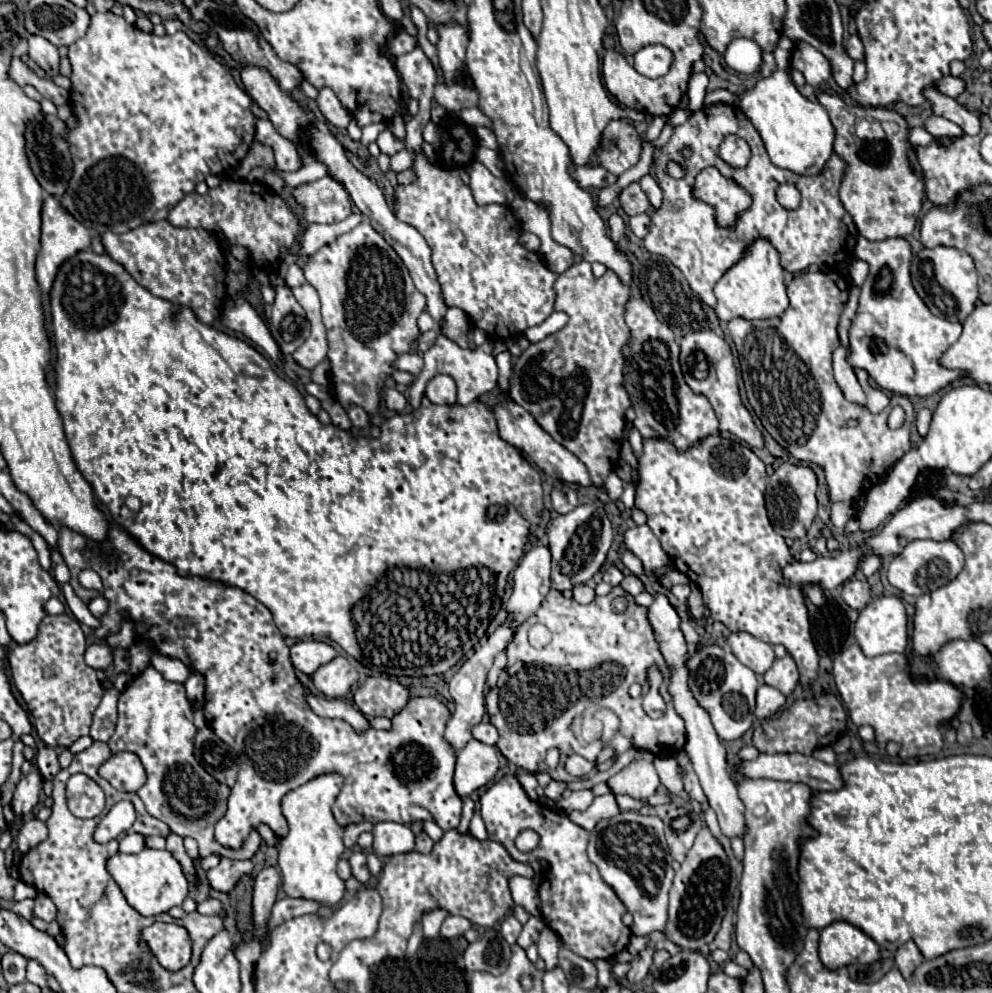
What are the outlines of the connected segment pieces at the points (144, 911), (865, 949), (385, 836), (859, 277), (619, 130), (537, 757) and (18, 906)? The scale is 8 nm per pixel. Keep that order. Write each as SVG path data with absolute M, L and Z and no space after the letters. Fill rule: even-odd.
M142 849L136 855L116 853L108 861L108 869L116 879L116 883L120 885L122 893L126 895L126 901L144 917L168 913L172 907L182 905L182 901L188 897L190 891L190 883L182 871L182 865L168 851Z
M834 921L820 931L820 961L826 969L840 969L850 963L874 963L880 959L878 945L858 927Z
M382 821L374 825L372 835L374 835L372 849L378 857L390 857L414 849L414 833L408 825Z
M854 259L854 261L850 263L850 267L848 267L848 275L850 275L852 285L860 287L860 285L864 283L866 275L868 275L868 263L864 263L864 261L860 261L860 259Z
M612 121L602 133L602 143L598 149L598 159L604 169L614 175L622 175L626 169L634 167L642 153L642 139L630 121Z
M614 587L614 591L606 597L594 597L594 601L588 605L566 599L558 589L550 589L538 613L518 627L508 647L506 673L510 675L510 679L500 689L500 711L504 715L506 727L496 727L500 733L496 747L510 763L534 775L546 771L552 779L572 781L572 777L564 769L564 763L574 753L596 763L600 751L606 745L614 749L614 757L586 775L592 777L596 771L612 767L614 759L632 747L652 751L656 757L674 757L684 749L686 727L682 723L682 717L674 711L674 703L668 693L670 669L666 667L666 661L658 651L658 639L654 635L654 629L650 627L650 621L646 619L646 611L648 609L638 605L634 597L622 587ZM618 595L624 595L628 599L628 609L624 613L612 611L612 599ZM534 623L544 623L552 633L552 641L542 649L534 649L528 643L528 629ZM650 665L658 665L666 681L660 687L660 695L664 697L668 711L660 719L648 717L642 709L642 699L632 699L628 695L628 687L632 683L640 683L642 693L648 691L646 671ZM588 705L608 707L620 717L620 731L610 743L596 741L590 745L580 745L570 731L574 715L584 713ZM552 747L560 751L560 763L554 771L548 769L544 763L546 751Z
M34 899L16 901L16 903L14 903L14 907L12 907L12 911L14 911L14 913L18 913L18 915L22 915L24 919L32 919L32 917L34 917L32 909L34 909Z

